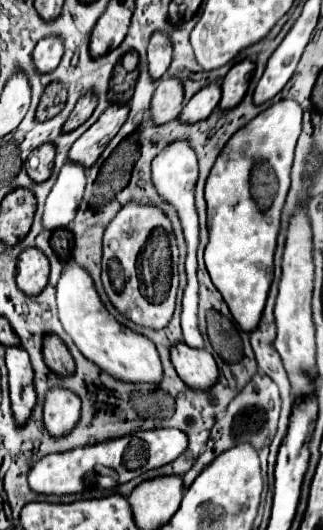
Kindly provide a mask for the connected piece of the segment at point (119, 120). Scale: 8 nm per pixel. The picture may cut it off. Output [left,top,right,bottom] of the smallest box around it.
[69,104,129,168]

